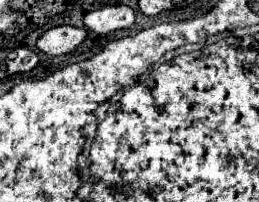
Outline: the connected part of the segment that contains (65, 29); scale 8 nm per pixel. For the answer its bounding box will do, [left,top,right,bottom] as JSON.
[37,25,87,57]

